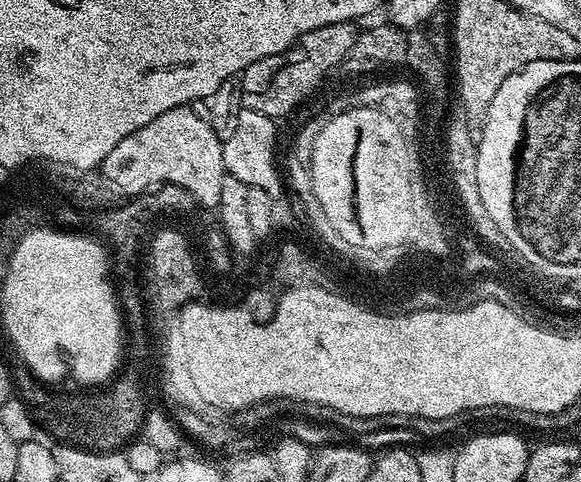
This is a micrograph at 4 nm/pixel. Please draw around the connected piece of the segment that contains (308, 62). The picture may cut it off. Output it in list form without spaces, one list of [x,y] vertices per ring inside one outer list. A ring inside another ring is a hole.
[[[351,22],[327,24],[323,28],[315,28],[304,34],[291,48],[279,52],[275,56],[267,56],[263,60],[255,60],[239,75],[241,83],[241,104],[244,109],[263,112],[263,116],[281,120],[284,114],[289,114],[329,73],[336,71],[345,57],[351,51],[352,45],[359,33],[358,27]]]

